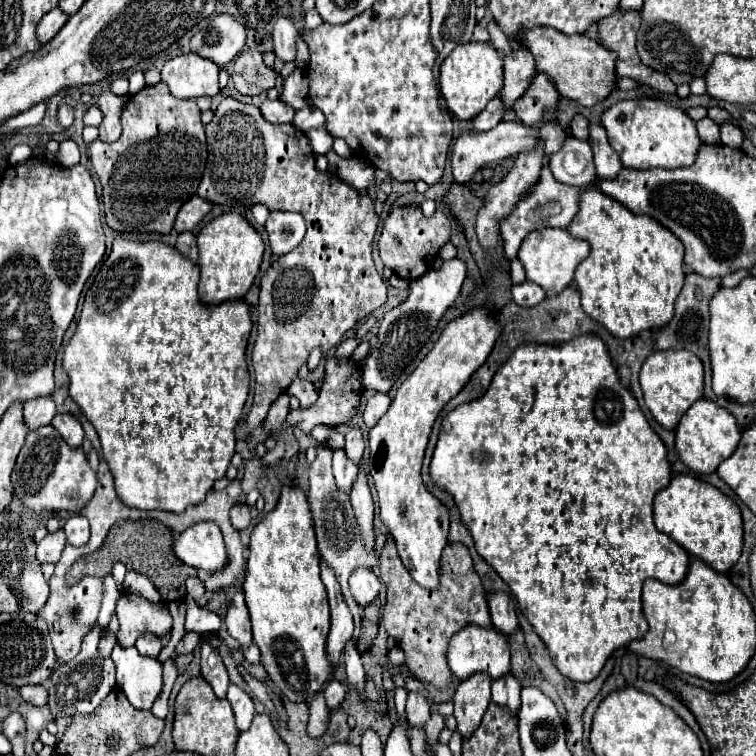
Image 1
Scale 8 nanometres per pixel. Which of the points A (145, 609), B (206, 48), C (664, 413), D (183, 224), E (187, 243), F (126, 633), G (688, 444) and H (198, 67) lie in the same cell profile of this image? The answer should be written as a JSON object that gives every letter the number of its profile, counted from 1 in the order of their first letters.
{"A":1,"B":2,"C":3,"D":4,"E":5,"F":1,"G":6,"H":7}

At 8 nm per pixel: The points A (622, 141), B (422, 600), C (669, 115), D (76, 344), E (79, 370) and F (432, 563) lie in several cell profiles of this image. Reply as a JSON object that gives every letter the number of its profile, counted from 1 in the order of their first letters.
{"A":1,"B":2,"C":1,"D":3,"E":3,"F":4}

